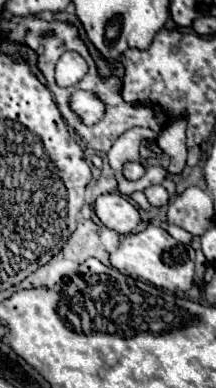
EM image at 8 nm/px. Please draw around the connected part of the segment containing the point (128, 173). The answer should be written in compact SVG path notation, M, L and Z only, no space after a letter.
M127 162L127 164L123 166L123 176L125 176L127 180L139 180L143 174L145 174L145 168L143 168L141 164Z

